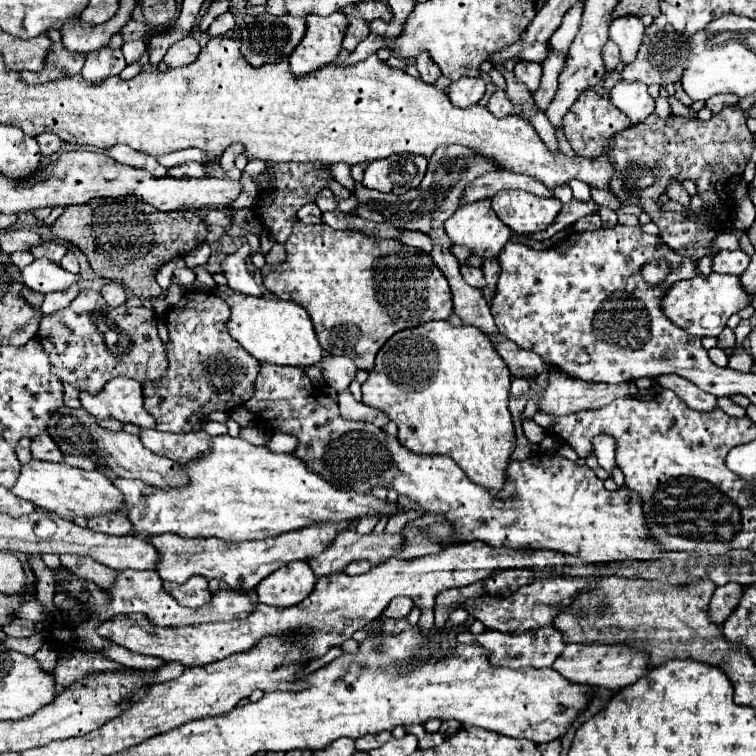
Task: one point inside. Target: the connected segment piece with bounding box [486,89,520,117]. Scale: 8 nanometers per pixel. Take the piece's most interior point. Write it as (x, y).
(498, 105)

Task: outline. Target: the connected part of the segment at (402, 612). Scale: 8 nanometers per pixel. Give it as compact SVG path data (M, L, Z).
M396 597L386 609L384 609L384 617L392 617L392 619L402 619L410 613L412 609L412 599L410 597Z

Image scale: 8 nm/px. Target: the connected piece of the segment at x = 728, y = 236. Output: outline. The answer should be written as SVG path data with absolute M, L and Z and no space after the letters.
M744 231L733 232L719 232L714 239L714 249L720 251L720 249L738 249L739 239Z

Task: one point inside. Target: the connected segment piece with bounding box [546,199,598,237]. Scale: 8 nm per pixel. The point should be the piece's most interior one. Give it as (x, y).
(575, 210)

